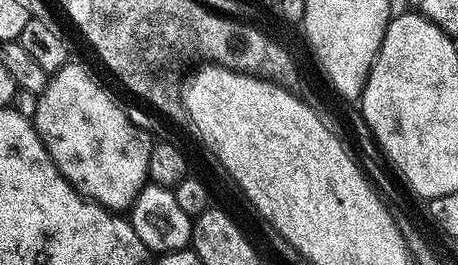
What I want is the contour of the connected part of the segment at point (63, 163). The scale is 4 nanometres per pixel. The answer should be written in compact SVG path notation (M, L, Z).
M69 63L61 67L56 73L51 74L47 87L45 87L43 93L39 94L36 103L34 124L36 126L36 134L44 140L44 146L46 146L49 155L54 159L60 174L62 174L62 176L64 176L64 178L66 178L84 197L87 197L89 201L96 201L100 205L103 205L104 208L113 211L128 211L131 210L132 202L135 201L136 197L143 191L144 186L149 184L148 160L150 159L150 151L154 144L154 137L151 137L146 130L139 129L139 127L128 118L127 111L124 110L90 74L88 74L86 66Z

